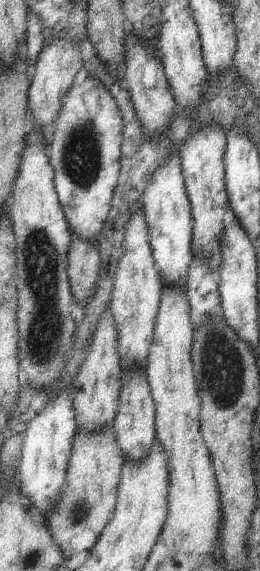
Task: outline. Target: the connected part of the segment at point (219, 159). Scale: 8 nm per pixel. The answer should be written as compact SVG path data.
M212 125L194 133L181 150L185 183L193 210L193 254L203 257L214 272L220 272L223 265L221 241L231 214L225 179L226 149L227 132L220 125Z

